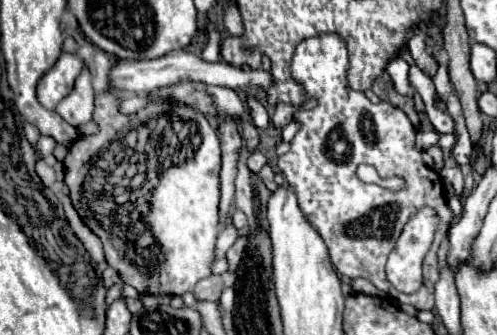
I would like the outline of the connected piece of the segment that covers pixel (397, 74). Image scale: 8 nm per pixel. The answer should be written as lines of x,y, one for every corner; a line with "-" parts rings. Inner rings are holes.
393,59
387,65
387,73
389,73
389,79
391,79
393,89
399,95
411,95
413,87
409,83
409,63
405,59

